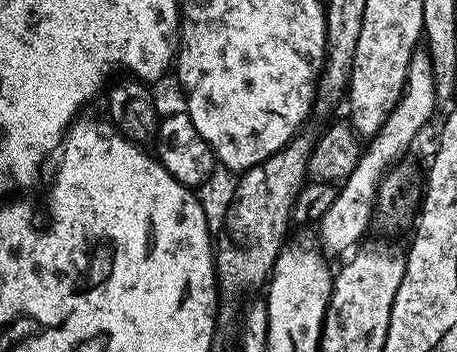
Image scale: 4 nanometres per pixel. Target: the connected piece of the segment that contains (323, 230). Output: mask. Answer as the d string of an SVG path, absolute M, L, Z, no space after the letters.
M415 50L409 61L403 95L397 101L393 113L389 113L385 125L381 125L377 134L370 136L368 143L371 144L368 147L366 144L362 148L357 165L353 165L353 173L349 173L349 177L342 180L341 186L335 192L333 205L329 205L329 209L317 224L320 235L318 238L321 243L321 238L323 238L322 246L328 252L347 250L350 252L367 235L365 234L367 226L370 225L371 219L373 223L373 216L377 211L379 182L396 163L406 156L403 154L406 153L407 146L414 141L415 134L430 121L431 114L434 113L435 107L437 108L433 75L430 55L426 50Z

